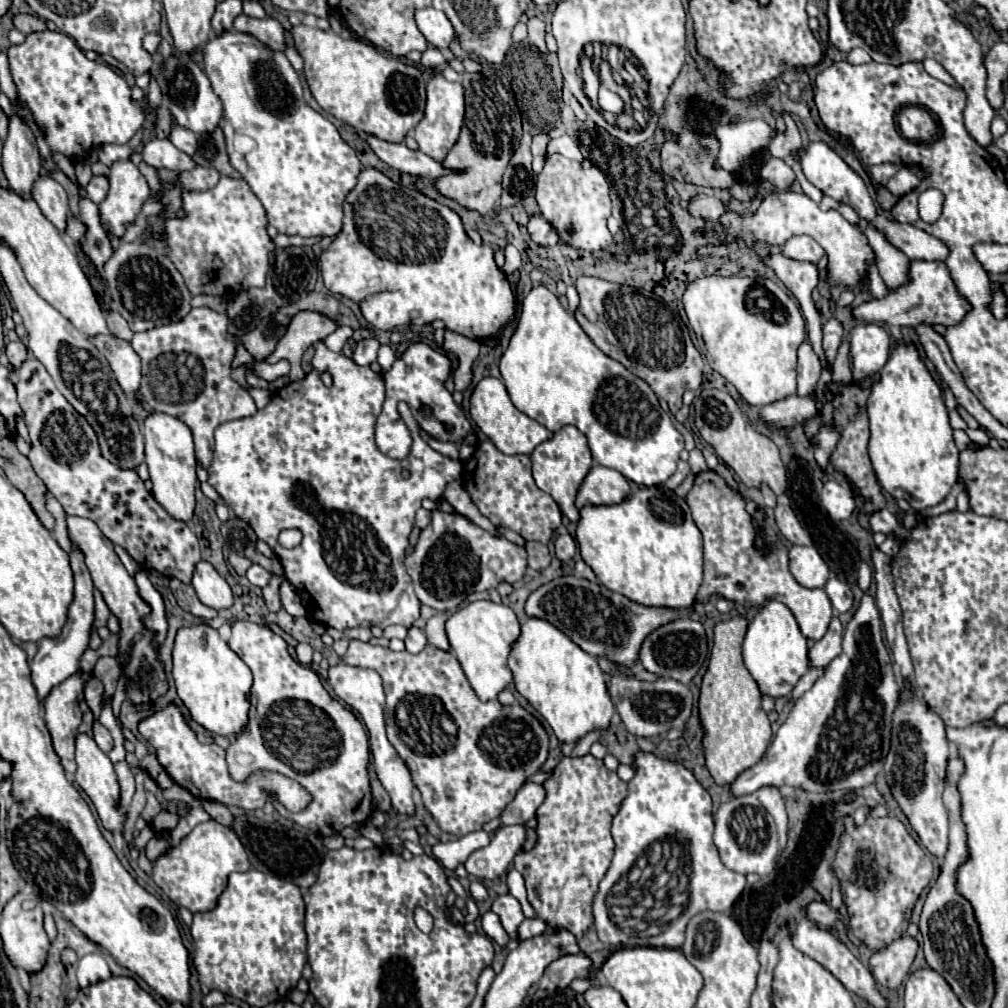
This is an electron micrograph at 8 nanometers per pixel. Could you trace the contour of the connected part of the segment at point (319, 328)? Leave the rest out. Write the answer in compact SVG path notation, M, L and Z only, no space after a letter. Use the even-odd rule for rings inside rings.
M300 311L296 313L296 317L290 321L286 335L278 341L276 351L266 359L268 363L278 363L280 359L288 359L290 361L290 381L302 379L304 371L298 367L304 351L326 339L332 331L338 329L338 323L332 321L330 317L326 317L324 313L316 313L316 311Z

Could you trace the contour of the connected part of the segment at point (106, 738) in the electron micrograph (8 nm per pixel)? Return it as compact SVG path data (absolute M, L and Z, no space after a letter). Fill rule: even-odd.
M94 719L94 741L98 743L98 747L108 753L112 749L112 735L108 733L108 729L104 725L100 725L100 721Z

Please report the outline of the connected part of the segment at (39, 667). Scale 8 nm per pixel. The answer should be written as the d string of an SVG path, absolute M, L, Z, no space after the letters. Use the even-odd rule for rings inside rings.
M72 547L70 553L70 561L72 561L72 571L74 571L74 601L70 605L68 611L68 621L62 627L62 633L54 639L42 639L36 657L30 663L30 671L32 671L32 683L38 691L38 699L40 703L44 703L44 699L48 697L48 693L52 691L52 687L60 685L64 679L68 679L72 673L78 671L80 667L80 657L82 653L88 649L90 643L90 633L94 629L94 583L92 583L92 575L84 563L84 555L80 555L80 551L76 551L76 547Z

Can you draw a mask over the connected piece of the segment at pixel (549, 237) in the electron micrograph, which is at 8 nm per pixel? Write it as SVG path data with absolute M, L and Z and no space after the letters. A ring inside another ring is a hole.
M532 217L528 223L528 233L532 237L532 241L540 247L552 247L558 243L558 235L556 231L550 227L548 221L544 221L542 217Z

